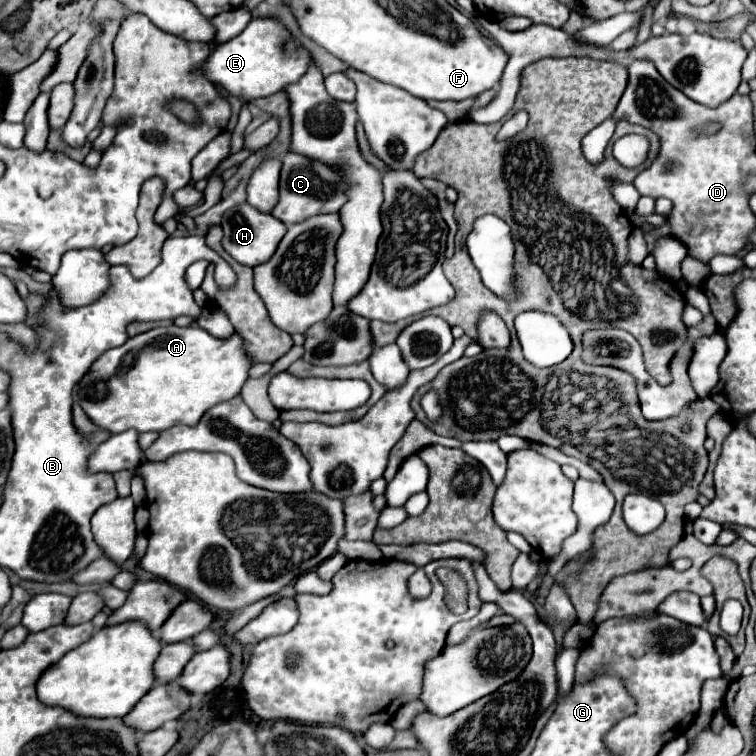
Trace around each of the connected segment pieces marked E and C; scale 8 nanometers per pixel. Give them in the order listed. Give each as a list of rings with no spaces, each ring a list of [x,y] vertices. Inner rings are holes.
[[[252,19],[238,37],[222,45],[216,45],[214,51],[202,61],[198,69],[202,77],[212,85],[224,89],[228,95],[240,99],[242,103],[250,103],[252,99],[282,91],[286,85],[298,81],[298,77],[306,73],[312,61],[310,53],[308,51],[296,51],[290,55],[284,53],[282,45],[286,37],[288,29],[278,19]]]
[[[286,153],[282,157],[282,163],[284,165],[280,173],[280,197],[276,207],[272,209],[272,215],[280,219],[284,225],[294,225],[322,213],[336,213],[346,203],[342,173],[330,171],[326,165],[314,163],[294,153]]]

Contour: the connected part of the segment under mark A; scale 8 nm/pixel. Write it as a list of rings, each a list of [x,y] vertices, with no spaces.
[[[196,323],[190,327],[158,327],[136,337],[130,337],[124,345],[114,347],[98,357],[84,373],[78,383],[78,399],[82,411],[88,419],[106,429],[108,433],[122,433],[126,429],[138,429],[138,433],[146,431],[166,431],[174,425],[198,425],[200,417],[214,405],[236,397],[248,379],[250,359],[244,355],[242,339],[234,333],[232,339],[216,339],[200,329]]]

